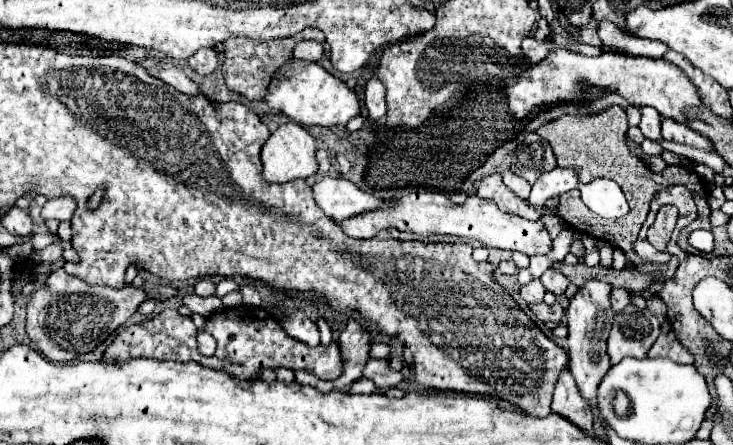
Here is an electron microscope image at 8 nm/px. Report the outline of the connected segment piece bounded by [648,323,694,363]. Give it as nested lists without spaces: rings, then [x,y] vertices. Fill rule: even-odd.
[[[670,323],[662,325],[662,333],[650,347],[648,357],[668,357],[676,363],[694,363],[694,355],[676,339]]]

